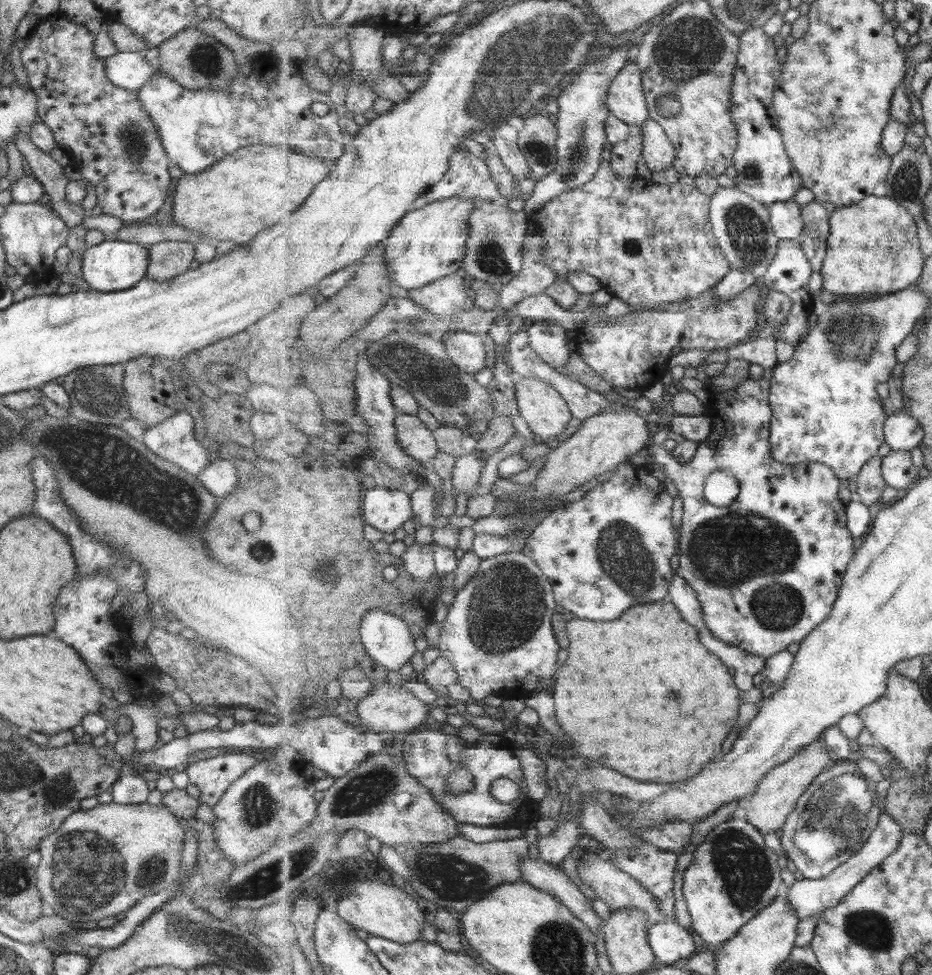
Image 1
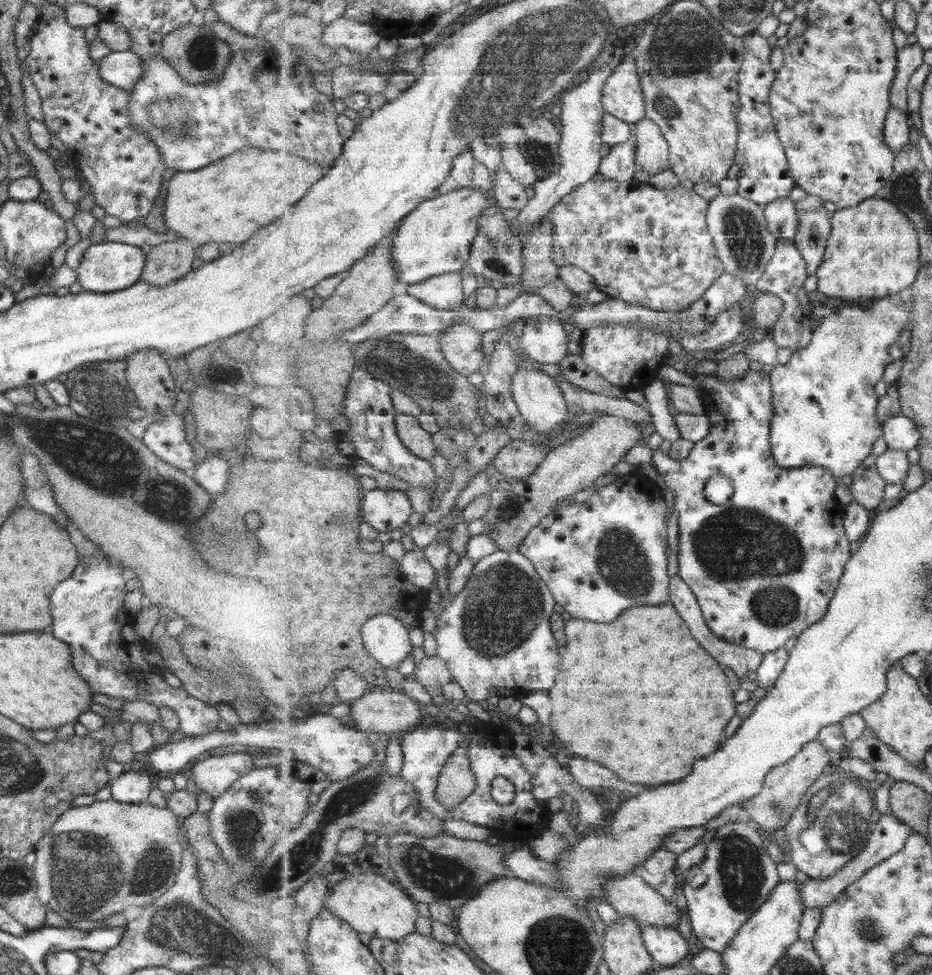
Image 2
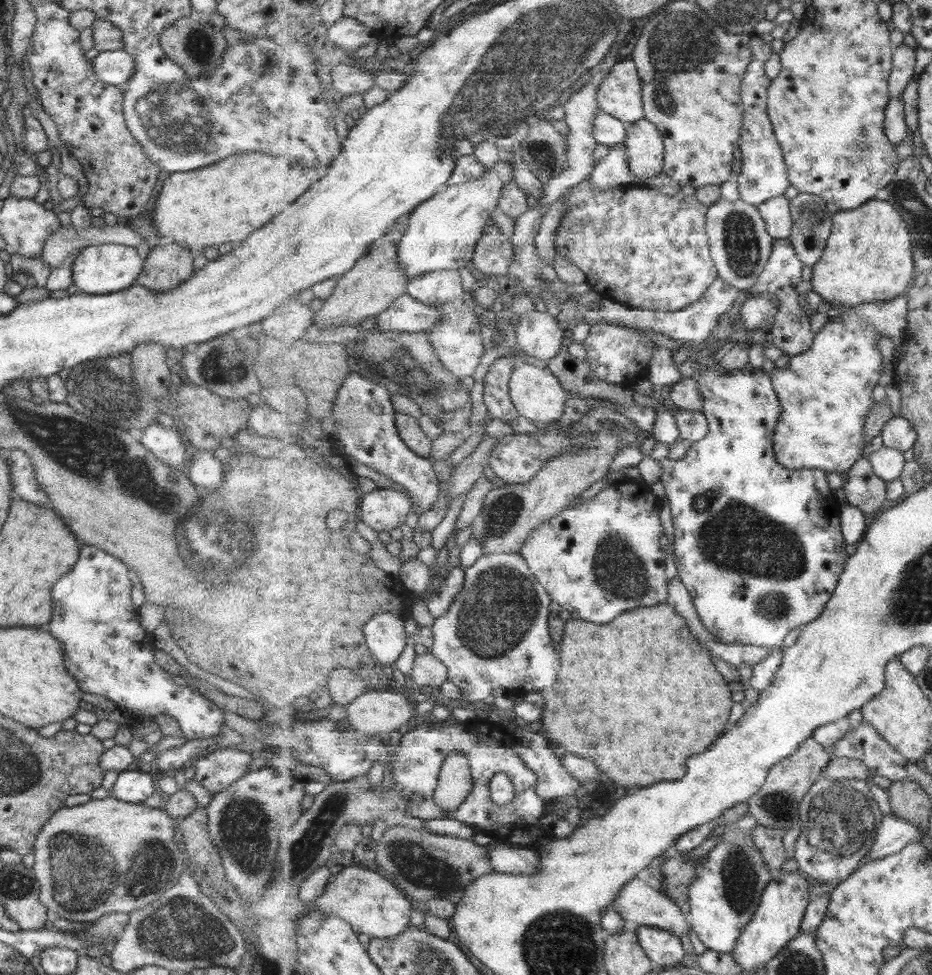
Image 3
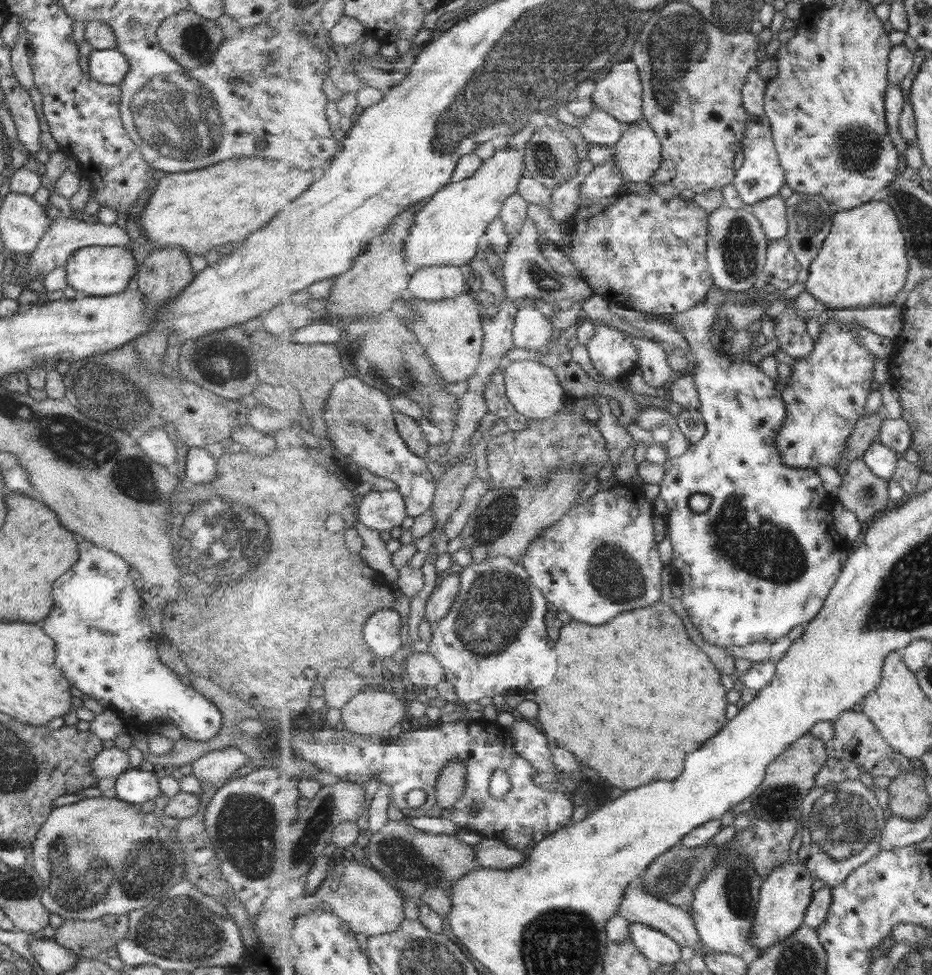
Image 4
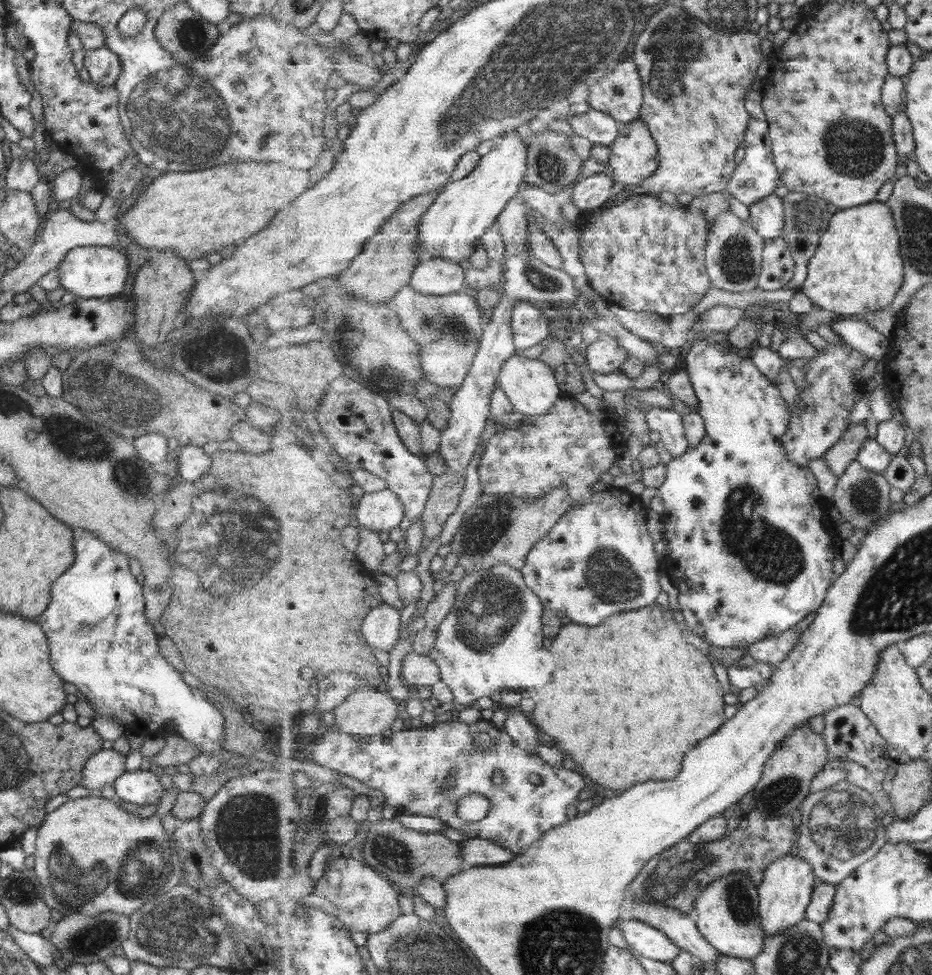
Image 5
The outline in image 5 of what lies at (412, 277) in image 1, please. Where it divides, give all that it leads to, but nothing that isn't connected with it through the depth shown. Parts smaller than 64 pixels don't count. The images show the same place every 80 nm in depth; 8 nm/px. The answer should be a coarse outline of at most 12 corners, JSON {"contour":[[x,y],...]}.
{"contour":[[520,131],[439,192],[419,260],[468,261],[526,182]]}

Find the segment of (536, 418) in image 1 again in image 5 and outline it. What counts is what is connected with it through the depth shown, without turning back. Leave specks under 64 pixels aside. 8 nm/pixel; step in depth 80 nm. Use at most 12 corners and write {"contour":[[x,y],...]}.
{"contour":[[518,352],[498,385],[524,418],[551,412],[566,394],[554,370]]}

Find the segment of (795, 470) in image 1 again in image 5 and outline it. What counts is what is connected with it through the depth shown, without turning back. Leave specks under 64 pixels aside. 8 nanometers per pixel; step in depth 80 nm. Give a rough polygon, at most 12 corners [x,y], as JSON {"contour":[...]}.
{"contour":[[697,334],[707,436],[661,520],[688,629],[743,648],[837,578],[831,501],[750,355]]}

